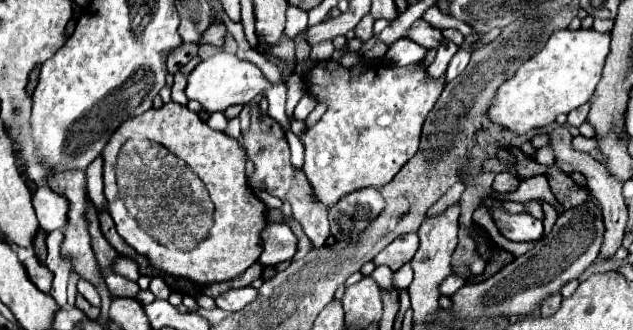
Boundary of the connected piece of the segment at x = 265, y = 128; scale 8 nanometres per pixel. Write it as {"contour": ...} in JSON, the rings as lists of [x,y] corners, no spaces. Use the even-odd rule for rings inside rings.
{"contour":[[[253,105],[251,107],[251,125],[243,133],[243,141],[245,141],[247,157],[255,165],[253,183],[261,181],[269,195],[275,195],[281,201],[287,201],[293,209],[293,217],[301,223],[301,227],[303,227],[305,235],[311,239],[313,247],[321,247],[325,243],[325,239],[329,237],[327,209],[323,209],[323,205],[319,205],[319,201],[315,201],[315,195],[311,193],[311,185],[309,185],[303,169],[295,169],[291,165],[289,145],[287,145],[285,133],[281,135],[281,125],[275,119],[271,119],[269,115],[261,115],[259,105]]]}

